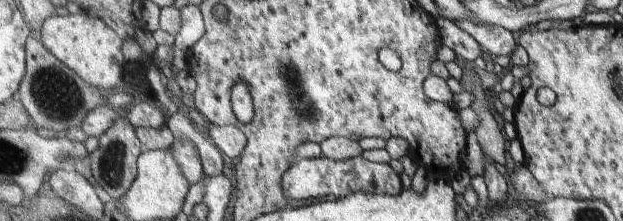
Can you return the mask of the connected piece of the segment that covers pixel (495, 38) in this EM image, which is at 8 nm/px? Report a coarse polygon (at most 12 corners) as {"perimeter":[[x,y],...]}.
{"perimeter":[[456,25],[473,36],[486,54],[510,58],[518,36],[505,27]]}

